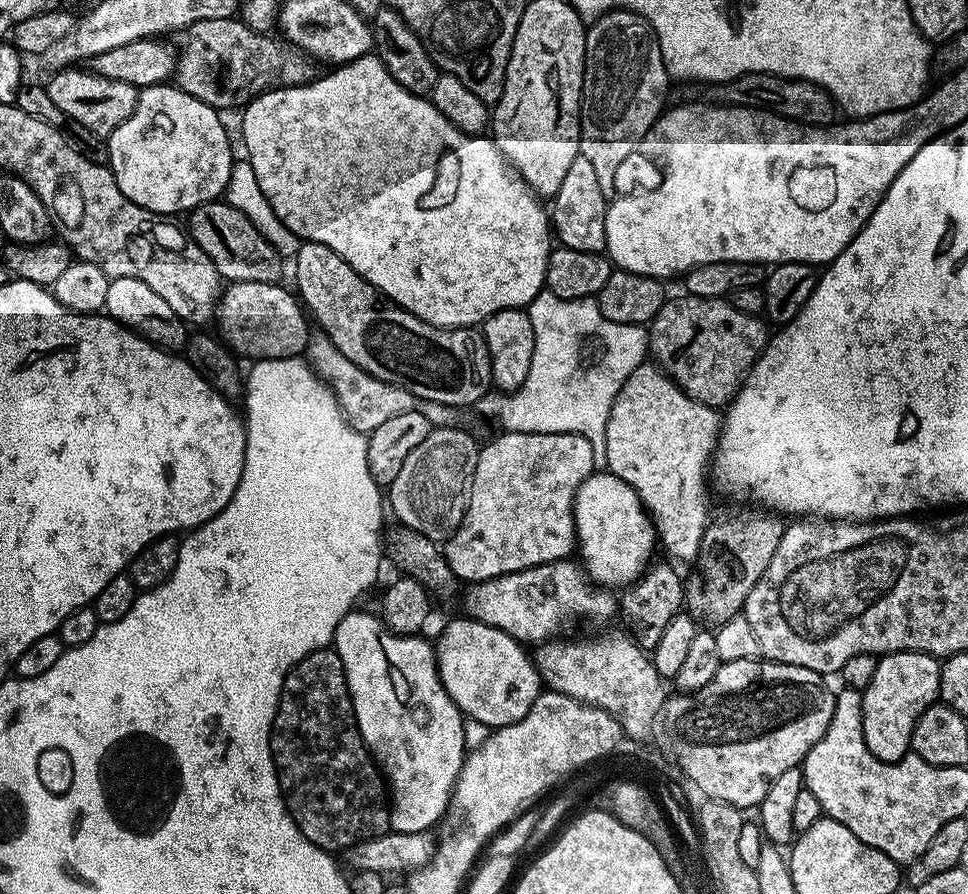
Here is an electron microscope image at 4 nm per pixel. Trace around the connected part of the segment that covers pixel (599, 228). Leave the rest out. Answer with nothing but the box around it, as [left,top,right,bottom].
[550,155,608,253]

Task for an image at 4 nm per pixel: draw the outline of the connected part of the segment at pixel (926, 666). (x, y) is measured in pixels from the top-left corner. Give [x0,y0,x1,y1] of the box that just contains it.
[862,652,940,764]

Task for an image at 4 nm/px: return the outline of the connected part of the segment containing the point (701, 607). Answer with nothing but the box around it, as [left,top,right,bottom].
[684,508,786,626]

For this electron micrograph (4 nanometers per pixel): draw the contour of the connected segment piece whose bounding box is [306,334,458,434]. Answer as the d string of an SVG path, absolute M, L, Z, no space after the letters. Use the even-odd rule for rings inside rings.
M316 334L309 339L306 356L312 369L331 386L342 414L348 419L350 426L354 426L354 430L367 434L382 426L382 422L395 418L397 414L418 411L434 426L452 426L457 423L457 409L448 404L423 400L410 394L410 390L402 386L394 386L390 382L382 382L382 378L374 378L374 374L354 366L354 362L350 362L350 358L346 358L342 350L338 350L338 346L334 346L334 342L330 342L326 335Z

